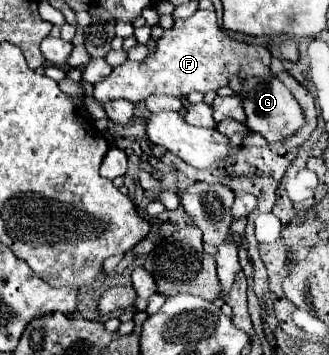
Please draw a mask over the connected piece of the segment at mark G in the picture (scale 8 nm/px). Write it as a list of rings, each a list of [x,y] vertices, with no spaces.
[[[275,76],[273,78],[245,80],[243,90],[239,92],[239,96],[243,100],[243,108],[245,108],[245,114],[247,114],[249,130],[261,134],[267,142],[285,140],[285,138],[293,136],[305,124],[305,114],[303,114],[299,102],[283,86],[283,82],[279,82]]]

